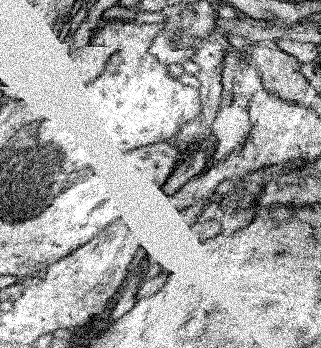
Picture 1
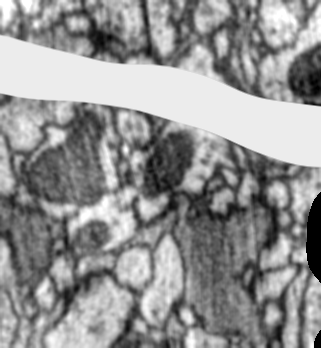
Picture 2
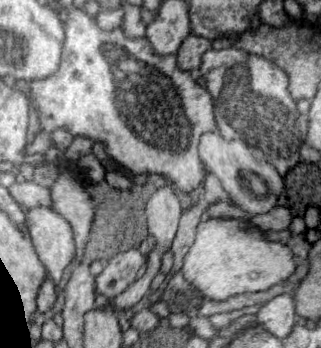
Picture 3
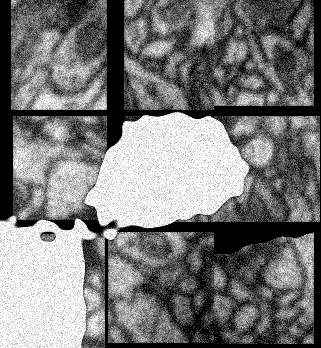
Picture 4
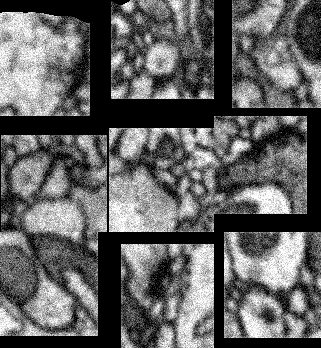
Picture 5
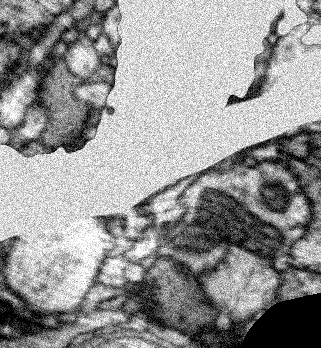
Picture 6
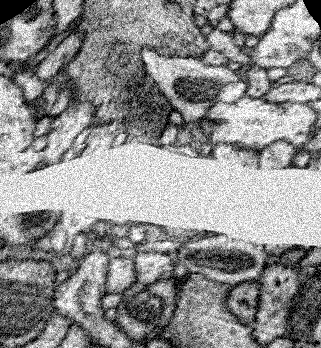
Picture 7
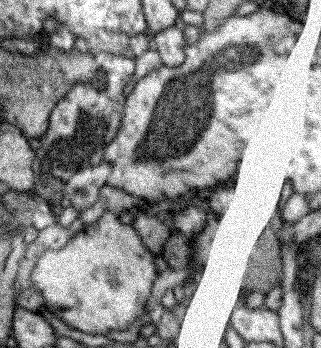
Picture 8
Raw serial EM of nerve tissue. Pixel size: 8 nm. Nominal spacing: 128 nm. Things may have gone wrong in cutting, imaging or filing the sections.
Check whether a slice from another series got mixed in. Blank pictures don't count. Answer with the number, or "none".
1

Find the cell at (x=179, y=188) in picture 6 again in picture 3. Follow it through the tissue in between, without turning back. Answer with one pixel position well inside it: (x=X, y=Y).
(x=152, y=119)

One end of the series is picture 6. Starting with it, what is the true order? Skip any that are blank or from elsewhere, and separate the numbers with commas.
6, 8, 3, 2, 4, 7, 5

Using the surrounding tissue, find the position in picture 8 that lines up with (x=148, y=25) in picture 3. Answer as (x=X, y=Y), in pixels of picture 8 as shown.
(x=183, y=37)

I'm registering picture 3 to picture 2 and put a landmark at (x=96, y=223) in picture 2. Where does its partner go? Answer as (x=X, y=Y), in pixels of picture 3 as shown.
(x=233, y=159)

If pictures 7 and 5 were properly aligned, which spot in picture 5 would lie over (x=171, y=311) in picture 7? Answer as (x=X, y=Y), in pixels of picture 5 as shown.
(x=149, y=174)

